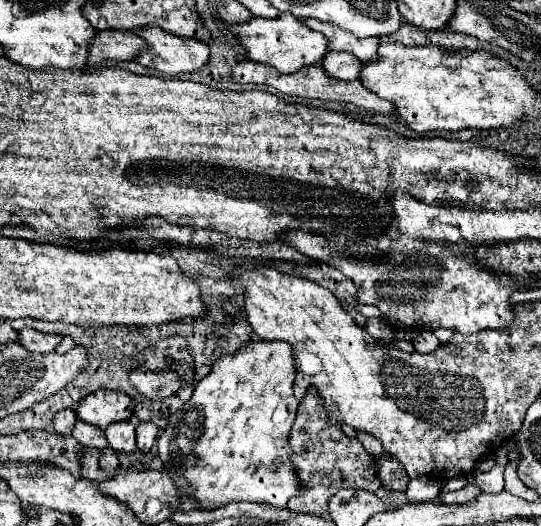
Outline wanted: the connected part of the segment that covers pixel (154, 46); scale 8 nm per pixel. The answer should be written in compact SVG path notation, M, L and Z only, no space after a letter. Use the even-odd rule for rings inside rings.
M142 28L136 34L150 44L150 50L140 52L136 62L162 74L198 72L210 58L210 48L198 40L170 36L160 28Z

